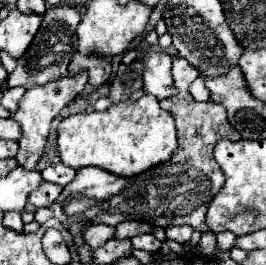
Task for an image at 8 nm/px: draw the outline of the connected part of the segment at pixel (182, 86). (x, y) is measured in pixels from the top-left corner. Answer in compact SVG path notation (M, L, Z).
M174 57L172 77L176 95L160 103L162 109L172 113L178 129L178 149L172 153L172 159L134 177L118 177L104 169L82 167L76 171L74 181L62 189L54 205L36 211L36 221L42 225L46 219L56 217L72 235L82 233L82 225L106 223L116 227L122 221L140 221L144 217L178 219L178 223L192 225L198 231L208 231L204 223L208 203L224 185L224 175L212 157L212 149L218 139L240 139L240 133L228 123L226 109L222 105L214 105L214 101L194 101L188 89L198 75L200 73L188 61Z

